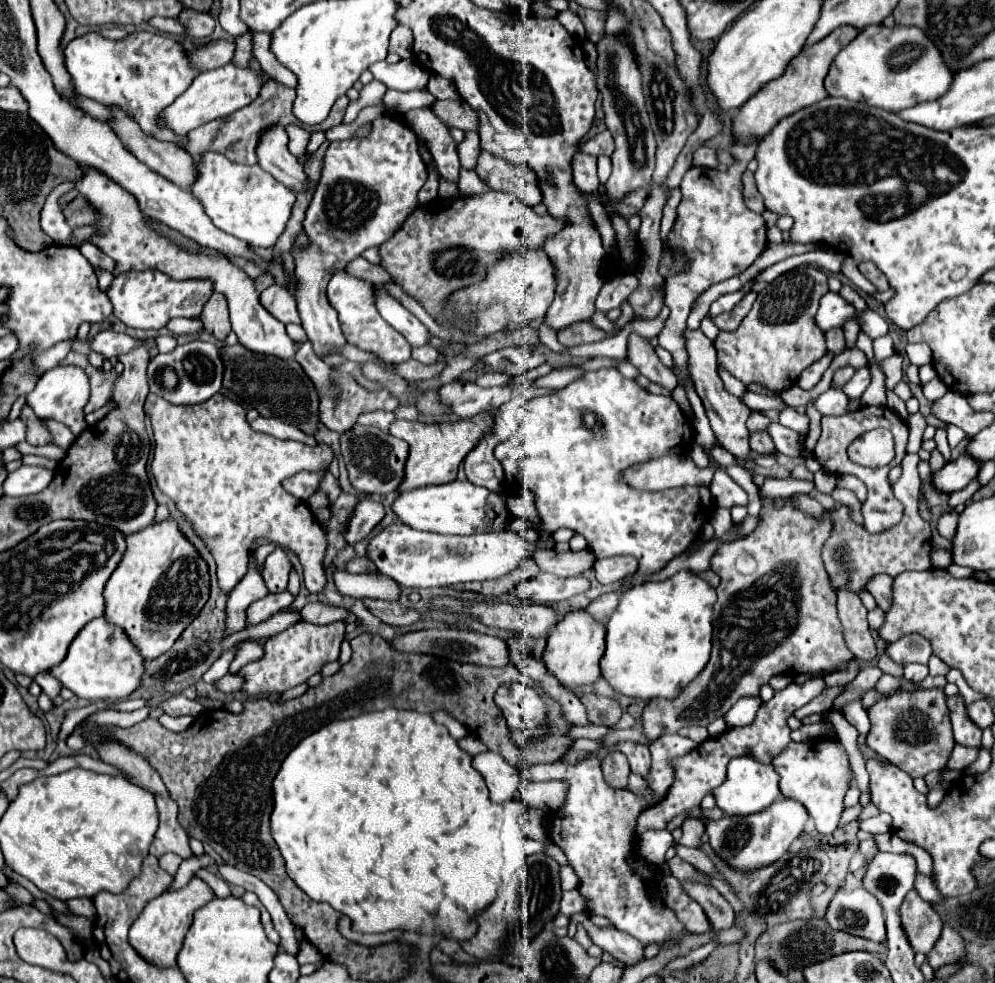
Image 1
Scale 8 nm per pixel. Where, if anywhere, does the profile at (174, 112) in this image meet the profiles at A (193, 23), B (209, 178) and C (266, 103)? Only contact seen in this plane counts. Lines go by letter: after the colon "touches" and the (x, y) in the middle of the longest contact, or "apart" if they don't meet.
A: apart
B: apart
C: touches (230, 114)

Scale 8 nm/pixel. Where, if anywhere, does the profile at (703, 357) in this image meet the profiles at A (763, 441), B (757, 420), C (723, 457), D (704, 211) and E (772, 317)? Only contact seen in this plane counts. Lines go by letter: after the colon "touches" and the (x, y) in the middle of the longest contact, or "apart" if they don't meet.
A: touches (749, 442)
B: touches (746, 422)
C: touches (729, 451)
D: touches (687, 355)
E: touches (715, 355)

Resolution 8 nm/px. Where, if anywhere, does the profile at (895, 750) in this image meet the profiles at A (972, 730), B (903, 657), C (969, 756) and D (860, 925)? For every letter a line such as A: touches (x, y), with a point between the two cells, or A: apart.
A: touches (949, 720)
B: apart
C: touches (950, 754)
D: apart

